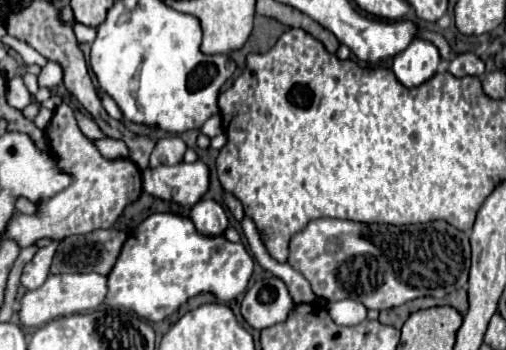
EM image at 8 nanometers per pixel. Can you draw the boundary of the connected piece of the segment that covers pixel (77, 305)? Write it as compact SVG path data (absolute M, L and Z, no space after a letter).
M89 272L89 274L57 274L57 276L51 274L43 286L39 286L37 290L25 292L25 296L21 298L19 318L25 326L37 328L37 326L43 326L61 316L99 308L105 302L105 294L107 294L107 276L103 276L103 274L93 274L93 272Z

